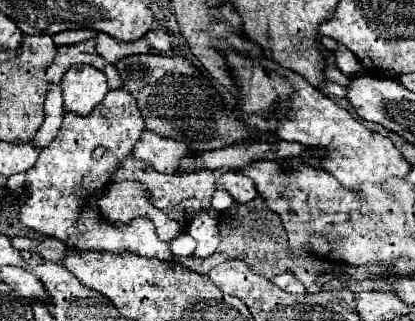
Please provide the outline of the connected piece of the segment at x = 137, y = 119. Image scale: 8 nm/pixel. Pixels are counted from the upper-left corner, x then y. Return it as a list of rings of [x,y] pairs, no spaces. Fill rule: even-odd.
[[[108,91],[104,101],[88,115],[76,117],[74,113],[64,113],[64,123],[56,135],[56,139],[40,149],[40,157],[26,171],[26,203],[20,211],[20,223],[42,233],[54,237],[66,245],[76,245],[80,249],[106,251],[106,253],[124,253],[130,251],[140,257],[156,257],[160,261],[170,261],[174,255],[170,253],[168,243],[156,237],[156,229],[148,217],[136,217],[130,223],[114,223],[108,217],[102,217],[98,209],[98,199],[104,191],[88,191],[82,187],[86,179],[102,179],[110,181],[118,171],[120,163],[132,157],[132,149],[144,131],[144,119],[136,105],[136,99],[124,91]],[[98,147],[106,147],[108,155],[100,161],[94,161],[90,153]]]

